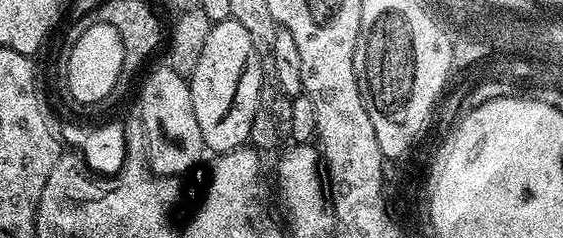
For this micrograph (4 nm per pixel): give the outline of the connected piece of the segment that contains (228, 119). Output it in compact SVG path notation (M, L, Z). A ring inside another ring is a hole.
M232 19L214 23L188 82L205 149L220 155L242 148L249 139L261 86L261 57L247 27Z

